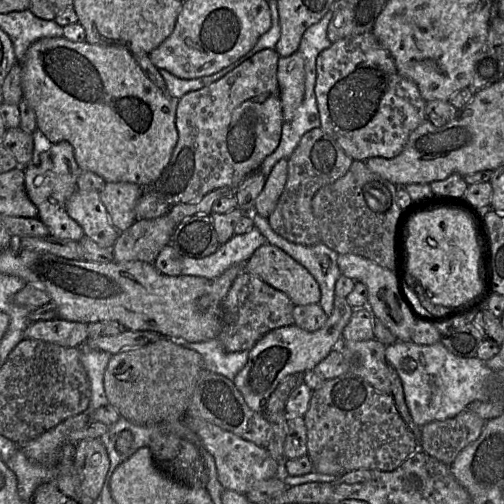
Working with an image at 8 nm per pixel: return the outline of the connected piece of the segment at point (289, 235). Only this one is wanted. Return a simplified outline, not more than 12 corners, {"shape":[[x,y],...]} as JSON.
{"shape":[[321,127],[288,158],[267,218],[289,242],[321,242],[311,203],[354,160]]}

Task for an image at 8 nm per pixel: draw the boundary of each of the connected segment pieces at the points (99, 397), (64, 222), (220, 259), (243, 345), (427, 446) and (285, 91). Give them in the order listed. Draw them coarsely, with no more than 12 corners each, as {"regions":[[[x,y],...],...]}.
{"regions":[[[84,347],[81,363],[91,384],[88,414],[109,403],[104,374],[111,355]],[[61,141],[24,167],[38,218],[57,238],[79,241],[66,204],[80,169]],[[255,226],[202,258],[181,258],[181,274],[214,279],[245,264],[265,237]],[[241,272],[222,301],[217,339],[249,351],[290,326],[289,297]],[[464,409],[424,425],[419,450],[451,465],[486,420]],[[299,51],[278,60],[284,121],[294,118],[305,94]]]}

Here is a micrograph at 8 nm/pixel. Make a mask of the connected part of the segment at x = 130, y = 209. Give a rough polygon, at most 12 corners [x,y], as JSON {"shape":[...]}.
{"shape":[[105,182],[99,191],[112,225],[135,221],[143,187]]}

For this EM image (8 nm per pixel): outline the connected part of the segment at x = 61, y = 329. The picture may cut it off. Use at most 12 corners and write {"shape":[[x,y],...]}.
{"shape":[[60,318],[34,321],[24,338],[66,347],[88,340],[88,323]]}

